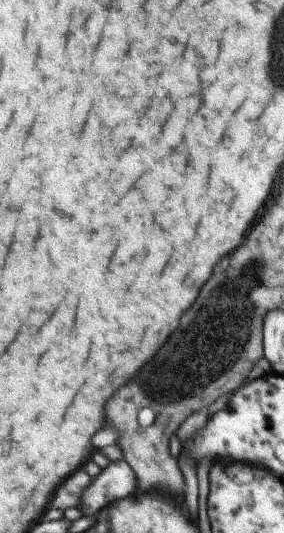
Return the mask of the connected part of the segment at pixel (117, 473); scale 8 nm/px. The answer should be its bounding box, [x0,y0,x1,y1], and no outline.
[82,461,138,517]

